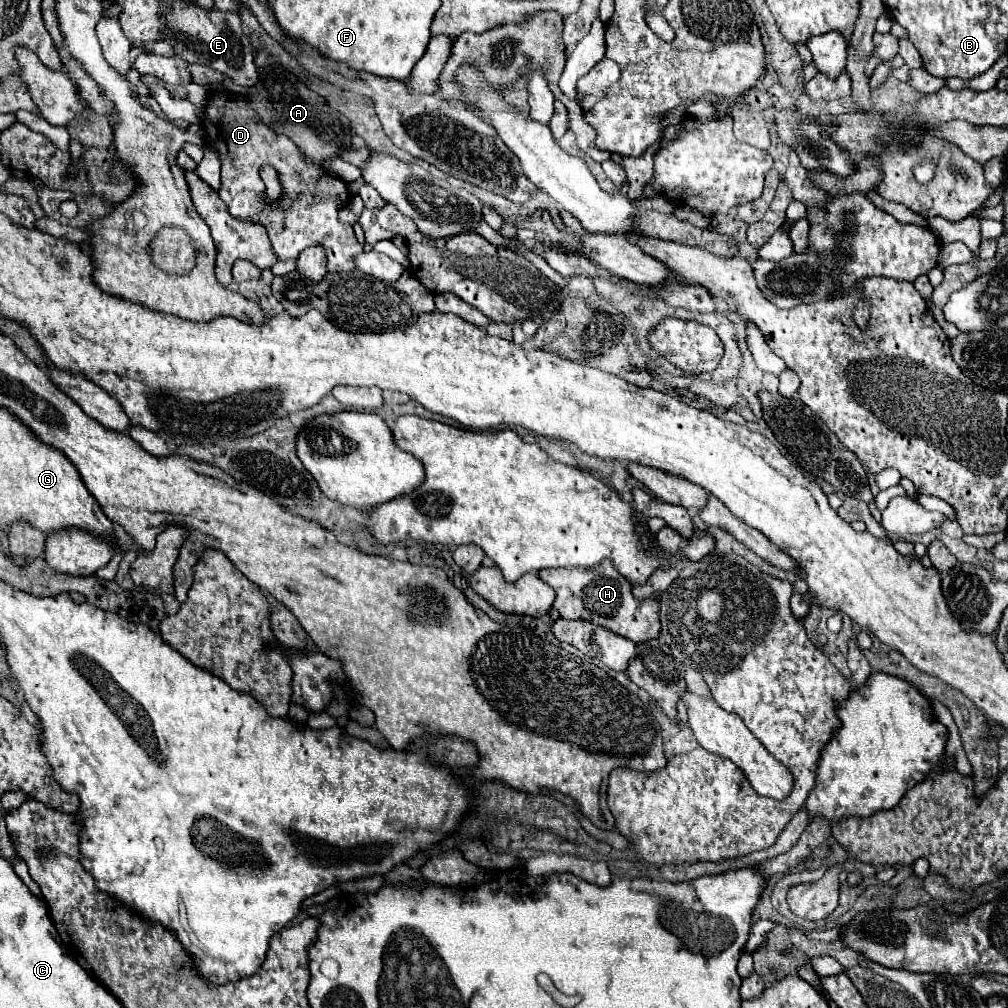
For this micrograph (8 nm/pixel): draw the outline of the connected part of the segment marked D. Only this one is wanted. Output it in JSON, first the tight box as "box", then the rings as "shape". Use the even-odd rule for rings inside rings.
{"box":[201,90,363,272],"shape":[[[217,90],[217,102],[215,92],[207,100],[201,126],[207,130],[207,146],[215,150],[221,160],[221,200],[235,218],[261,224],[267,230],[279,260],[297,260],[299,252],[307,246],[323,246],[329,272],[355,270],[355,256],[363,252],[363,246],[357,242],[353,226],[337,220],[343,202],[349,202],[349,188],[341,178],[325,174],[323,168],[309,164],[295,142],[287,136],[277,136],[245,100],[225,90]],[[263,164],[271,164],[279,172],[283,186],[279,198],[269,198],[265,194],[265,184],[259,176]]]}

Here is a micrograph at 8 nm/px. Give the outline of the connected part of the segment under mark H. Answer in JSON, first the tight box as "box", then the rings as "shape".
{"box":[537,560,659,644],"shape":[[[603,560],[593,568],[545,568],[537,574],[555,590],[557,596],[553,608],[557,608],[561,618],[583,618],[595,622],[619,636],[633,640],[635,644],[659,638],[659,598],[637,600],[631,594],[631,582],[627,582],[627,578],[619,574],[619,570],[615,570],[613,562]]]}

